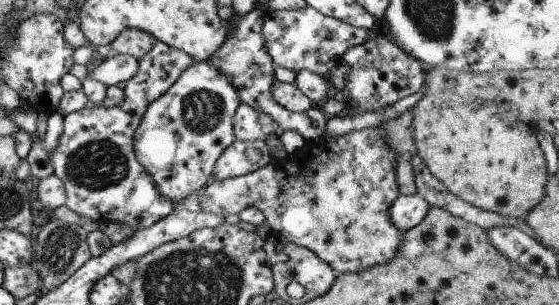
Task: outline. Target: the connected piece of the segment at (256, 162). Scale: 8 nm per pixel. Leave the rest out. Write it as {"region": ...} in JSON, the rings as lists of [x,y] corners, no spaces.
{"region":[[[234,141],[219,155],[213,166],[211,180],[225,180],[253,172],[271,161],[265,141]]]}

